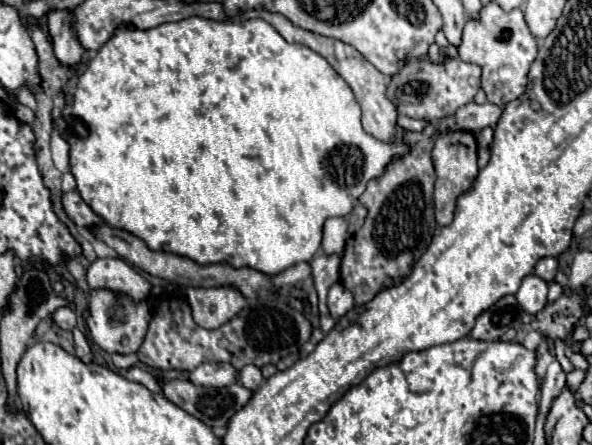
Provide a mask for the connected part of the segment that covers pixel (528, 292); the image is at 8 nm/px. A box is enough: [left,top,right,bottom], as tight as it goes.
[515,274,547,314]

